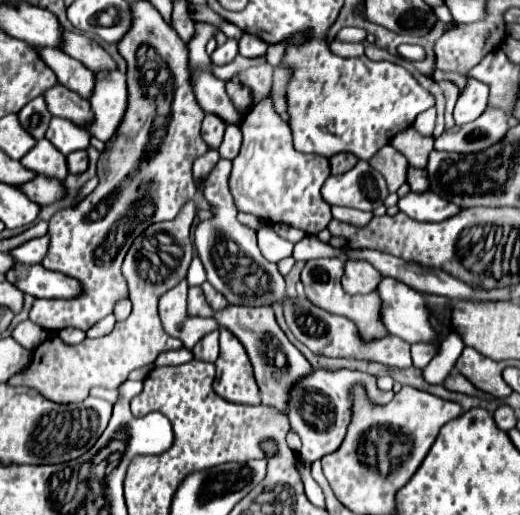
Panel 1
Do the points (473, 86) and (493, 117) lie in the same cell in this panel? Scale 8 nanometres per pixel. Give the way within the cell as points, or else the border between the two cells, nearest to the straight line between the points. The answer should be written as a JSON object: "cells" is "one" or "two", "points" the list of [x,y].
{"cells":"two","points":[[455,126],[475,121],[489,106]]}

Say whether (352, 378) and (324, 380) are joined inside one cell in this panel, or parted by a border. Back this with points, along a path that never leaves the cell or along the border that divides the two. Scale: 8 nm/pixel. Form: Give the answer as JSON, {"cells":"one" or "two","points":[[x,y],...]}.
{"cells":"one","points":[[338,380]]}

